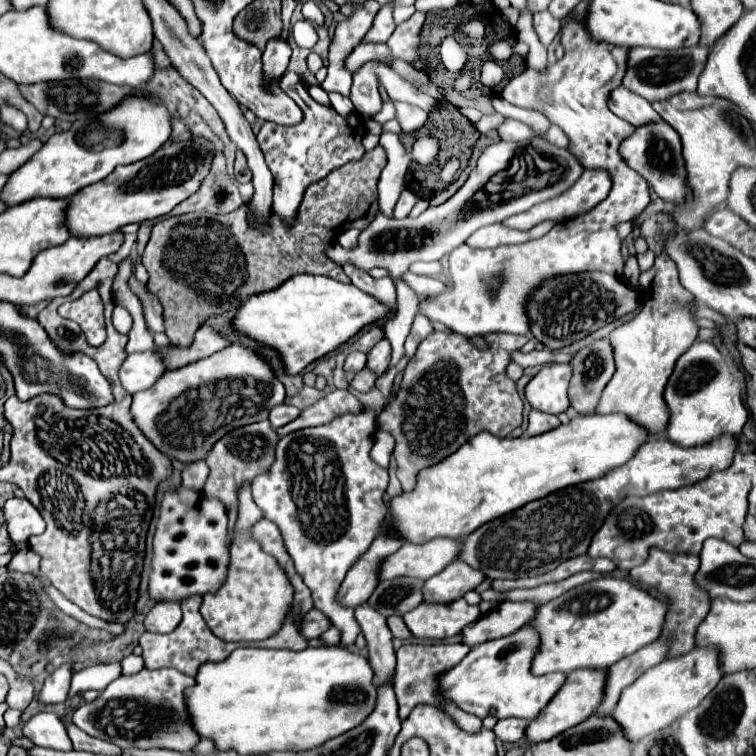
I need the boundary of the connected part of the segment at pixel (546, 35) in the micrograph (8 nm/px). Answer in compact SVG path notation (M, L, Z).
M538 11L538 13L534 13L534 31L538 33L538 39L544 45L550 45L550 41L560 31L560 21L554 19L548 11Z

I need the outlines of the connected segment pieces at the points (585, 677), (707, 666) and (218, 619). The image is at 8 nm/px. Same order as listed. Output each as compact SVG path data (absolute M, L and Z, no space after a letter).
M572 671L572 673L568 673L566 683L558 691L558 695L554 695L554 699L546 705L546 709L542 709L540 715L528 725L526 739L548 741L548 739L560 735L562 731L588 719L594 713L594 707L598 707L598 703L602 703L604 683L606 683L606 671Z
M694 647L686 655L668 657L656 667L640 675L632 685L628 685L614 709L614 719L622 725L630 741L640 741L642 737L668 727L674 719L698 707L698 703L720 683L724 677L720 667L720 651L716 647Z
M244 483L238 491L238 521L234 525L232 545L230 545L230 571L228 579L218 593L210 593L202 599L200 613L208 629L222 641L262 641L278 633L282 627L292 601L294 587L286 573L280 569L278 561L264 553L260 543L252 537L252 527L264 515L252 499L250 483Z

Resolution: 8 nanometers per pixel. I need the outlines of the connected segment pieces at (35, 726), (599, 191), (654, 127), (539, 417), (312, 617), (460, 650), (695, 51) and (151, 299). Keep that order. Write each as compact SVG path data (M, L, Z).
M38 713L24 725L24 735L32 739L38 747L70 751L72 741L68 731L56 713Z
M584 171L582 177L568 189L564 191L562 195L546 201L546 203L538 203L534 205L530 211L524 211L524 213L518 213L506 221L502 221L506 227L510 229L520 229L520 231L528 231L532 227L536 227L538 223L542 221L554 221L554 223L562 223L562 221L568 221L568 219L574 219L586 211L590 211L592 207L596 207L600 201L604 201L610 193L610 175L606 171Z
M660 121L636 127L634 133L622 141L620 155L622 159L626 159L626 165L632 167L636 173L640 173L664 201L682 203L690 197L690 191L686 187L686 169L680 147L682 145L678 133L668 123Z
M530 411L528 415L528 429L526 429L526 435L540 435L540 433L546 433L554 427L558 427L560 421L558 417L550 415L550 413L542 413L542 411Z
M312 609L304 621L302 621L302 635L306 639L314 639L314 637L320 637L324 631L330 629L330 621L326 619L326 615L322 615L322 611L318 609Z
M404 643L398 651L396 651L396 675L394 675L394 693L396 693L396 701L400 709L414 709L418 703L430 703L436 705L440 709L444 709L446 713L450 713L454 717L454 721L468 733L476 733L482 727L482 719L478 719L476 715L470 715L466 711L462 711L460 707L454 707L454 703L450 703L450 699L442 699L442 695L438 695L438 675L442 675L442 671L448 671L450 667L456 667L466 655L468 655L470 647L464 643L436 643L436 645L424 645L424 643Z
M632 47L630 55L628 55L628 69L626 75L622 79L622 85L626 89L630 89L632 93L652 101L660 101L660 99L668 99L674 93L680 91L696 91L696 83L698 83L698 75L702 73L706 59L708 59L710 49L708 47L682 47L682 49L670 49L670 51L662 51L662 49L650 49L650 47Z
M134 275L130 277L130 289L136 293L136 297L142 303L144 309L144 319L146 319L146 327L152 333L162 333L164 331L164 321L162 321L162 305L158 303L158 299L148 291L148 287L144 283L140 283Z

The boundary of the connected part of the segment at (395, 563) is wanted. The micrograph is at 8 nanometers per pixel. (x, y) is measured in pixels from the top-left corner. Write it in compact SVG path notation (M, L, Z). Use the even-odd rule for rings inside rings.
M432 539L420 545L406 543L394 555L386 557L380 569L380 579L394 579L400 575L430 579L448 563L458 559L462 539Z

